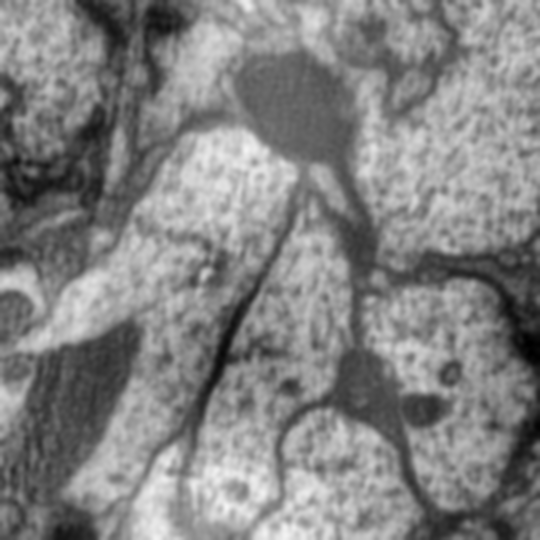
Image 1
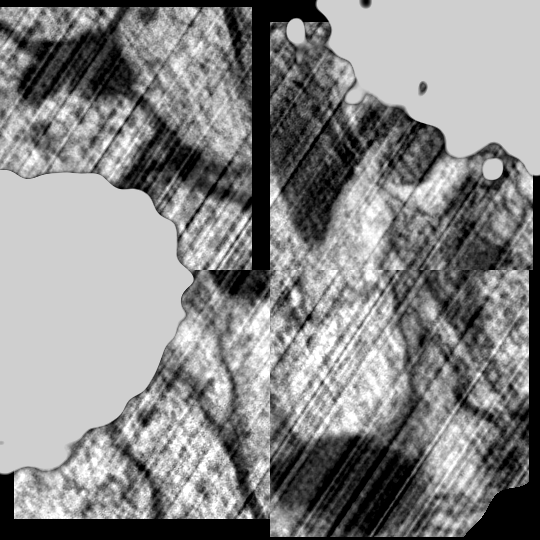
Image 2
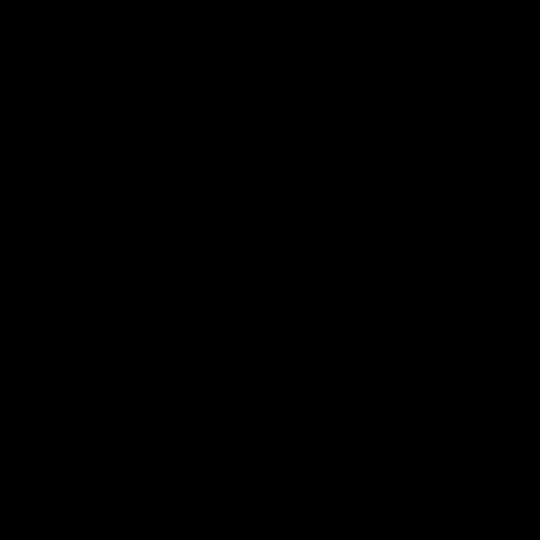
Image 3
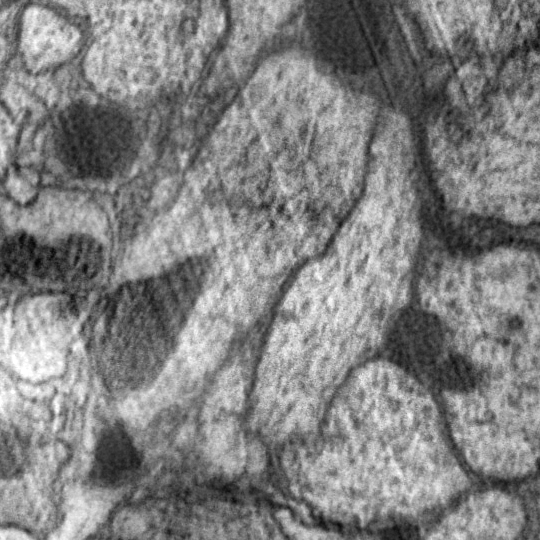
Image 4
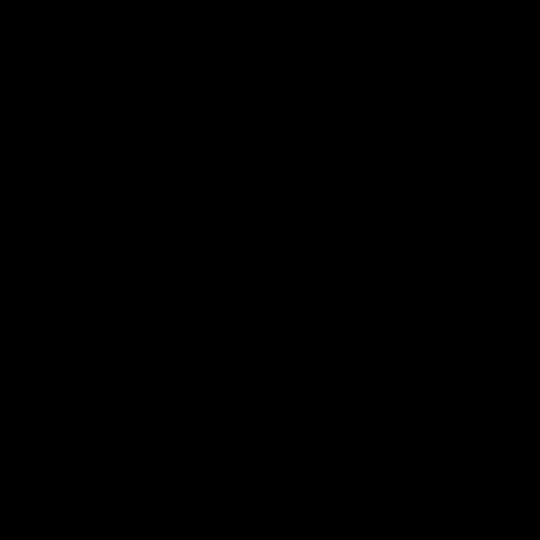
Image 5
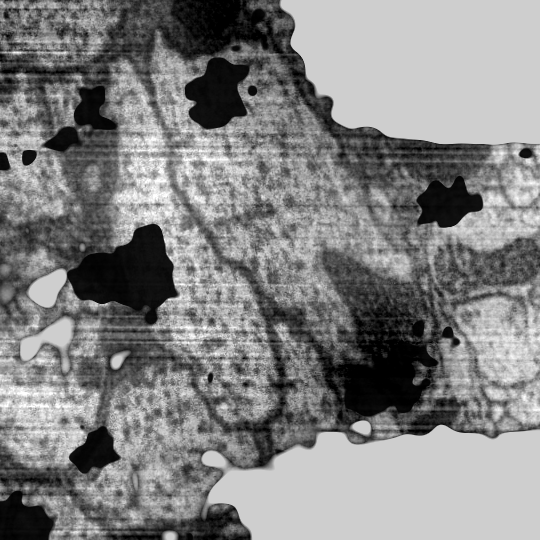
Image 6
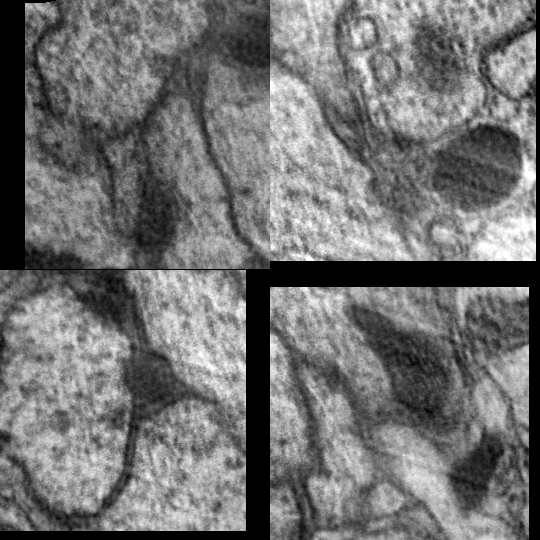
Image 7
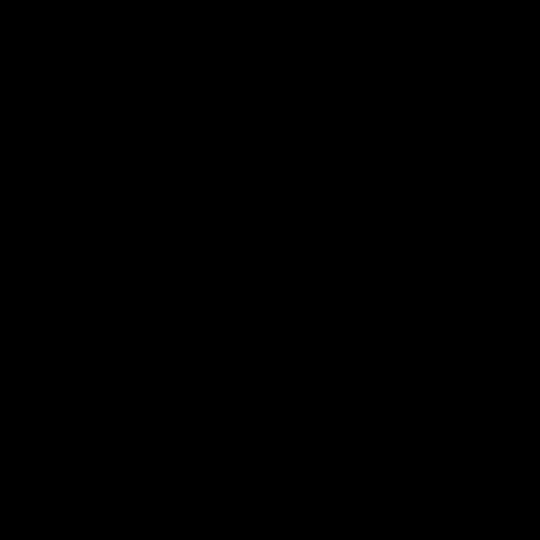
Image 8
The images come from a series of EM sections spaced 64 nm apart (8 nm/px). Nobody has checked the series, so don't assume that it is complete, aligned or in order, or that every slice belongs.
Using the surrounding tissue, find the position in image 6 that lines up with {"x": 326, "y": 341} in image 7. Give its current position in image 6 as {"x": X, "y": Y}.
{"x": 294, "y": 283}

